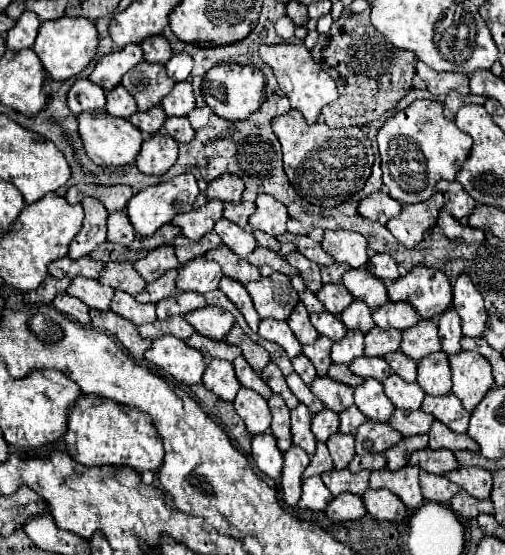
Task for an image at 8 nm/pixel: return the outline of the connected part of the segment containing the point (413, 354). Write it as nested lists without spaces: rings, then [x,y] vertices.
[[[434,319],[420,321],[416,327],[410,327],[402,333],[402,353],[408,355],[414,361],[424,359],[430,353],[440,351],[440,337],[438,337],[438,325]]]

